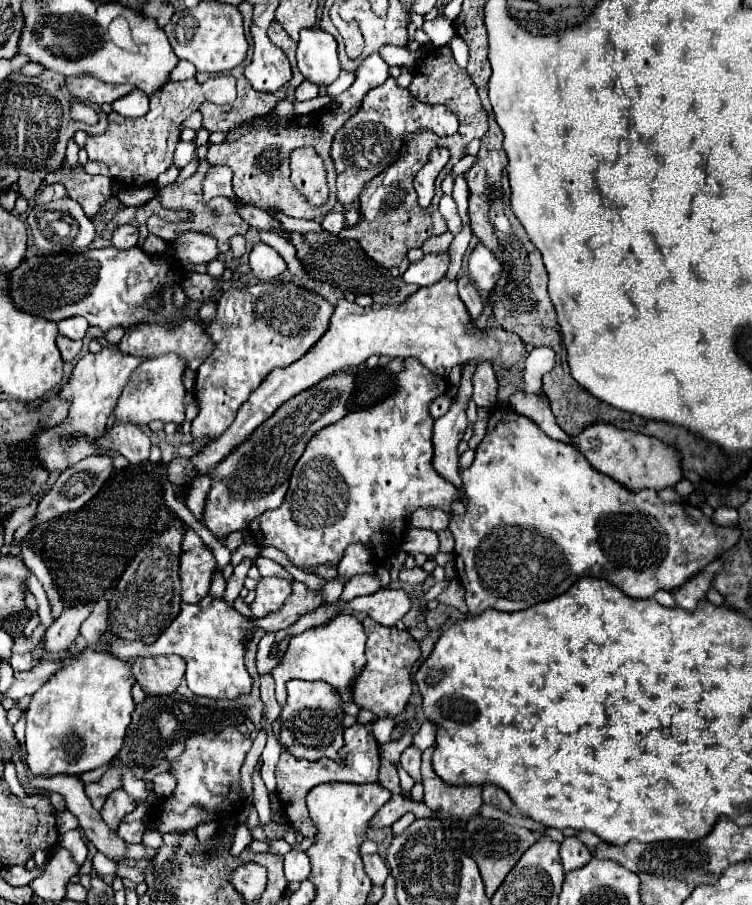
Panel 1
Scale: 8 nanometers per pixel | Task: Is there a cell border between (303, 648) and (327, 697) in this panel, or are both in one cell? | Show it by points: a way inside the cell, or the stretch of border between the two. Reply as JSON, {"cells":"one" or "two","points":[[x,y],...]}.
{"cells":"two","points":[[282,708],[287,703],[286,685],[289,680],[322,680],[331,684],[335,690]]}

